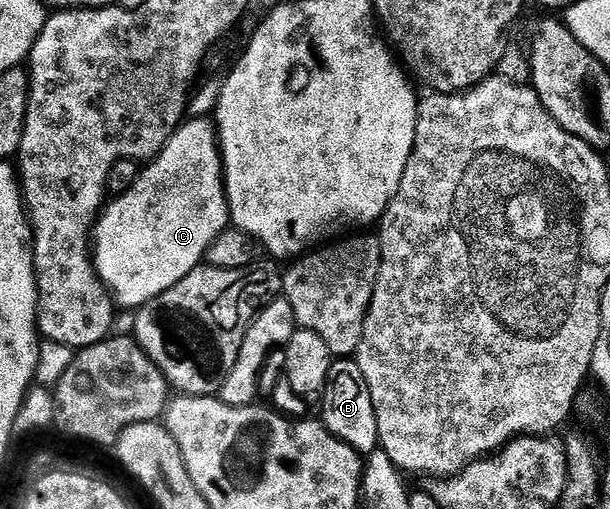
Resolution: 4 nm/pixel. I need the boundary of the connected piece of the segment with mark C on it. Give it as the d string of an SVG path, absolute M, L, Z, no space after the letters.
M190 118L179 124L175 132L168 138L168 142L162 148L162 151L143 168L146 169L139 174L138 181L127 192L120 193L114 201L111 199L103 207L92 233L92 259L94 269L98 271L98 276L104 281L107 288L109 288L110 294L114 297L115 301L121 307L123 304L124 307L131 308L131 310L141 308L142 305L149 302L152 298L164 294L170 287L175 286L185 275L191 274L194 268L205 261L206 252L212 246L212 242L216 242L216 238L220 238L223 230L231 227L232 224L230 207L228 206L228 198L226 197L226 184L222 180L222 152L218 148L218 130L209 119Z

